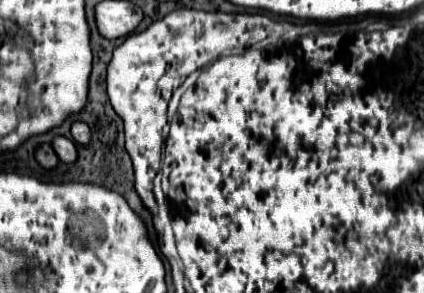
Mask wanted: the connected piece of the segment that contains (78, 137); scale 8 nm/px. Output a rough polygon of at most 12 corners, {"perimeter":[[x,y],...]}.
{"perimeter":[[85,121],[71,125],[71,135],[77,143],[87,145],[91,139]]}

